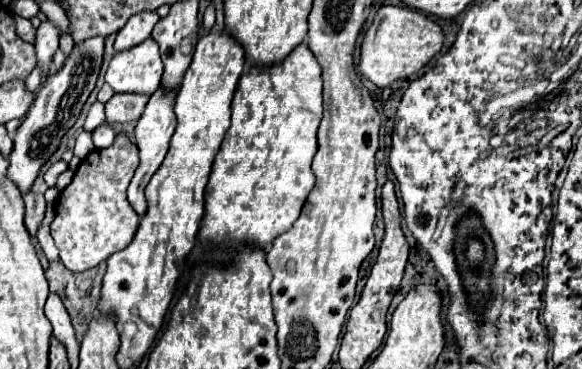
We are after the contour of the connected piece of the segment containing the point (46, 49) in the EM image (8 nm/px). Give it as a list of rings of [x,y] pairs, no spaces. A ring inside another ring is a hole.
[[[44,20],[40,26],[38,26],[38,34],[36,34],[36,56],[38,56],[38,64],[44,68],[44,76],[48,76],[48,68],[50,68],[50,62],[52,62],[52,56],[54,52],[58,50],[58,38],[60,38],[60,28],[50,22],[50,20]]]

